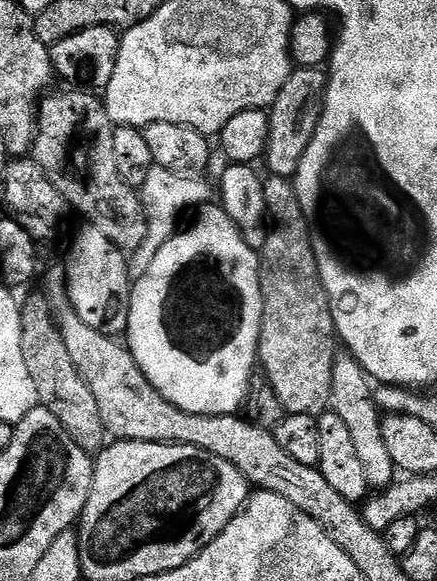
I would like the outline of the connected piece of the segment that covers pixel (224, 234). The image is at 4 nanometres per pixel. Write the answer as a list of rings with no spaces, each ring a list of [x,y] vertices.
[[[221,207],[215,209],[204,208],[199,218],[188,227],[168,239],[163,247],[156,253],[156,258],[149,265],[145,277],[133,285],[131,291],[131,310],[129,311],[129,323],[125,334],[125,344],[131,350],[137,367],[149,379],[149,383],[173,407],[181,411],[189,411],[193,415],[225,415],[226,413],[238,414],[239,408],[244,408],[249,397],[251,378],[257,369],[259,356],[259,336],[261,335],[261,323],[263,322],[263,296],[261,295],[261,283],[259,282],[259,254],[252,249],[251,244],[241,235],[241,231],[229,219],[229,215]]]

